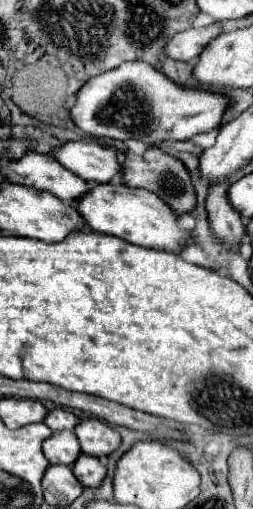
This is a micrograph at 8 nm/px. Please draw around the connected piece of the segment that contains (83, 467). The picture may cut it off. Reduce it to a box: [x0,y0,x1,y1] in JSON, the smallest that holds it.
[71,453,107,487]

